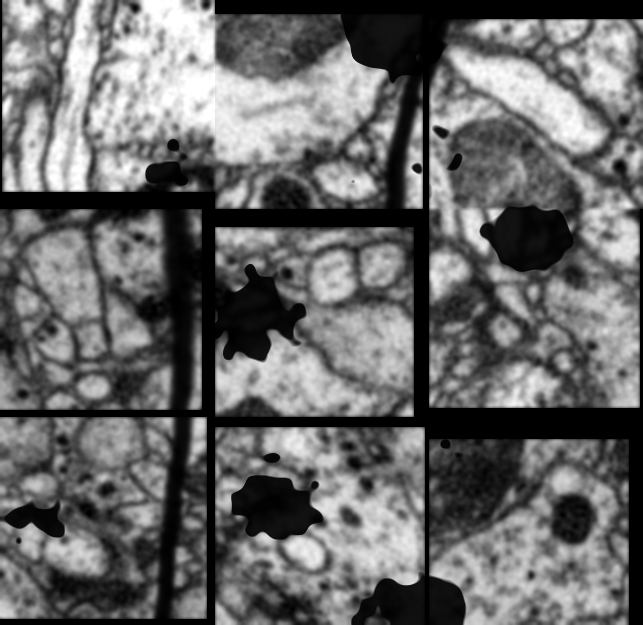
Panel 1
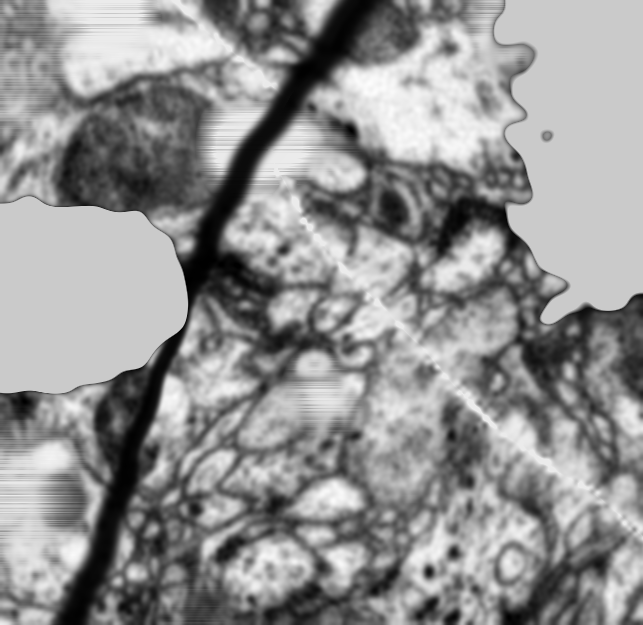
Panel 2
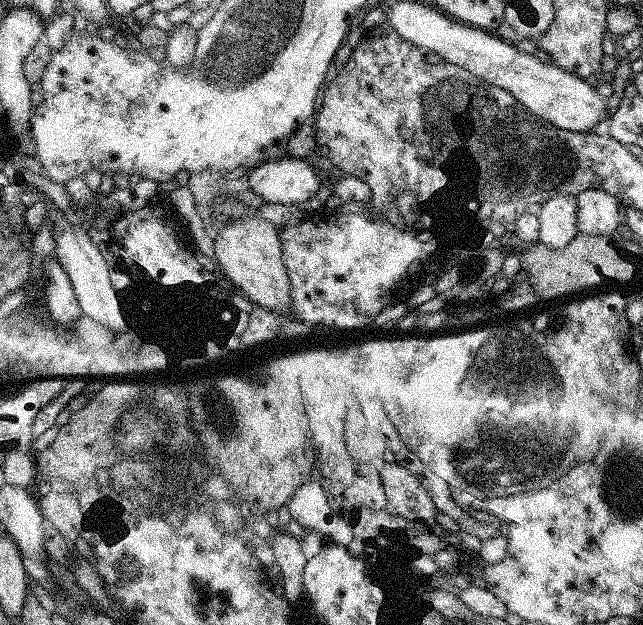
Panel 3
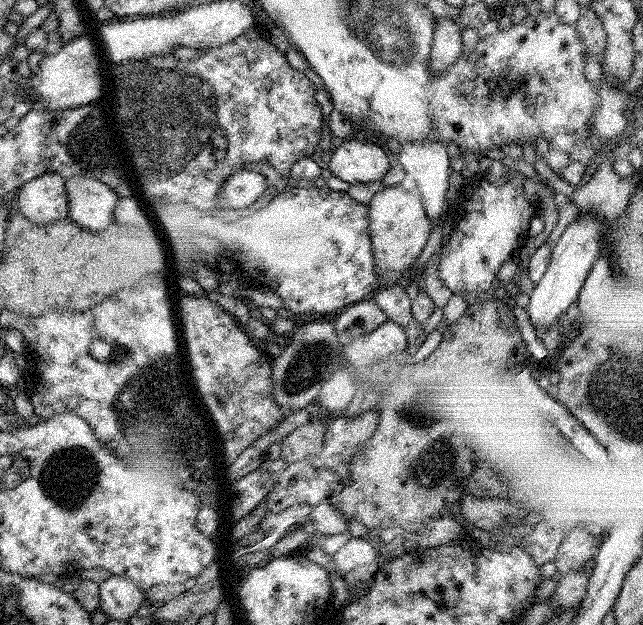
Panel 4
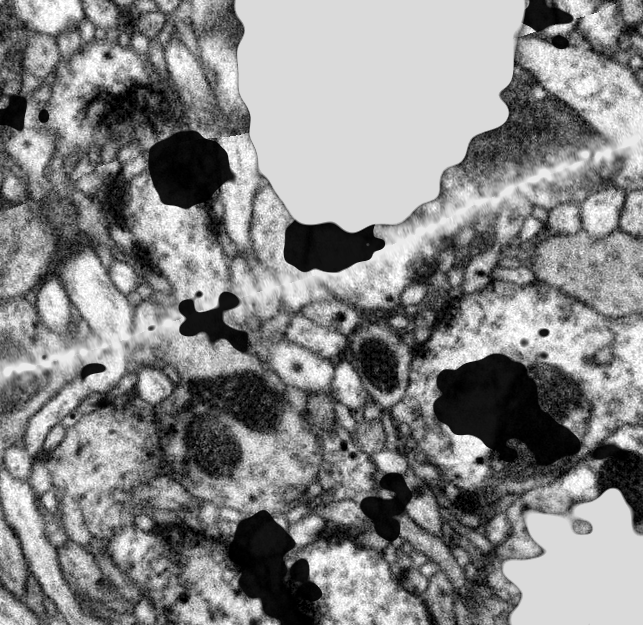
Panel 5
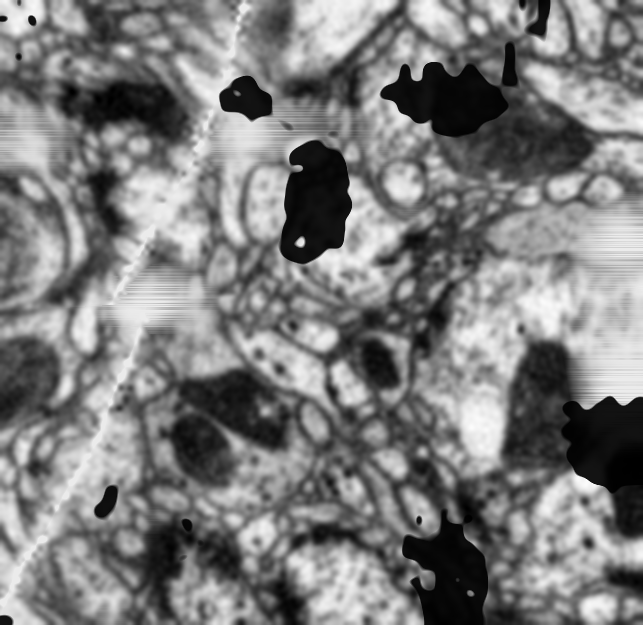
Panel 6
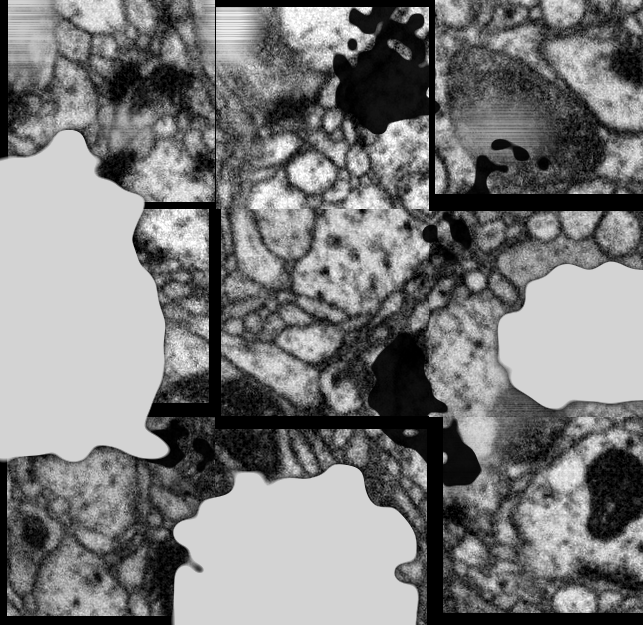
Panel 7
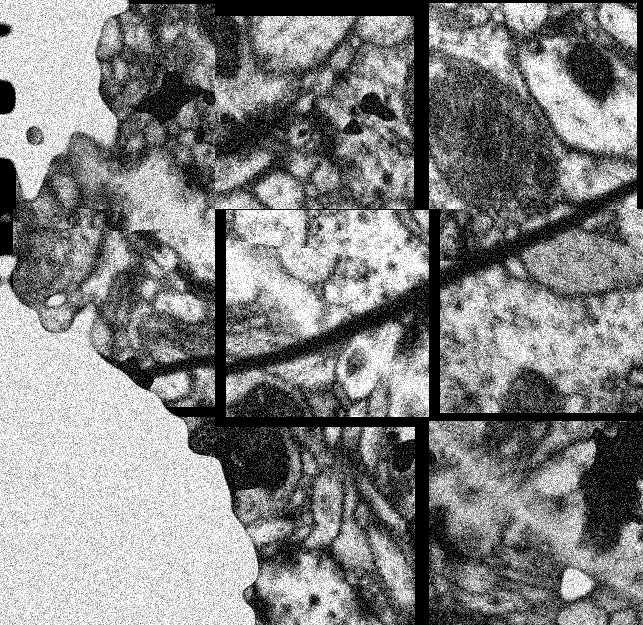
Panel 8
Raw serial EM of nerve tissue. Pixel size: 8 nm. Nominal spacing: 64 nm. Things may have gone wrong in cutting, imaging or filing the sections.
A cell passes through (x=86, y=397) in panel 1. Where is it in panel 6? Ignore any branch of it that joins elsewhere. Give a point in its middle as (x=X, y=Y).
(x=350, y=391)

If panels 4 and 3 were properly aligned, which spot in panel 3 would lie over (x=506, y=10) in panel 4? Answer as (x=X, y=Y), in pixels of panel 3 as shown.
(x=121, y=33)

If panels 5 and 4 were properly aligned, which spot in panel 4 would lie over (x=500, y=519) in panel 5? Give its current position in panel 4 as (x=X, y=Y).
(x=200, y=511)

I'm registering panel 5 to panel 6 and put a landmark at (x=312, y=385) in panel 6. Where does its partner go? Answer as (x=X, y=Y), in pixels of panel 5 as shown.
(x=321, y=385)

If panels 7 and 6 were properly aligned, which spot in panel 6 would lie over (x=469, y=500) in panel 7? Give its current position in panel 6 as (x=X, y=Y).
(x=484, y=502)

